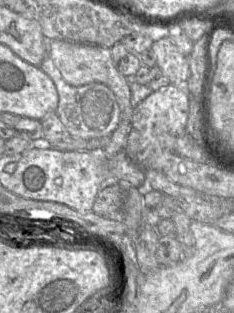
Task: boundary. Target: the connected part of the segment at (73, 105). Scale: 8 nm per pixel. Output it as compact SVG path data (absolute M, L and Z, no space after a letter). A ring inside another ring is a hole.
M49 55L43 59L40 69L52 79L56 86L59 96L56 114L70 135L81 139L109 138L121 122L120 107L112 90L99 82L82 86L68 84Z

